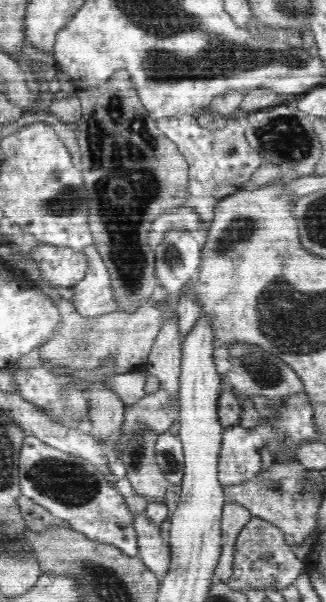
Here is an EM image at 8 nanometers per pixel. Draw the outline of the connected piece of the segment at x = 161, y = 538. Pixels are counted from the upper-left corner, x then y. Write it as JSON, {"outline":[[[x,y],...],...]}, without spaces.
{"outline":[[[146,512],[134,515],[133,523],[143,564],[154,575],[166,576],[171,568],[172,555],[166,527],[158,527],[154,521],[150,521]]]}

